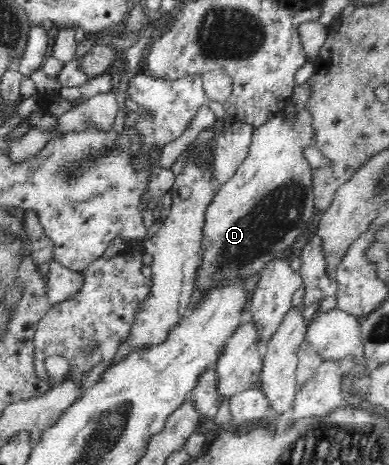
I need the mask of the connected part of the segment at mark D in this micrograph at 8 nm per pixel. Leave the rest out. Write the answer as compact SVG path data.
M306 84L295 87L291 97L295 106L293 121L280 114L259 127L253 126L248 157L227 183L217 186L217 193L206 207L201 226L198 251L201 263L194 271L189 311L213 289L234 283L235 279L245 281L282 256L313 219L311 166L303 155L305 148L315 145L311 117L302 105L307 94Z

